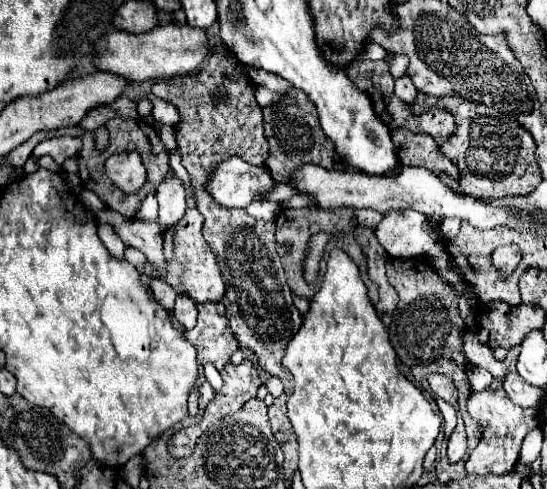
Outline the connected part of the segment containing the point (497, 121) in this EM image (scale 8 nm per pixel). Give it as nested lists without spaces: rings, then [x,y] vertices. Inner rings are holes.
[[[418,93],[416,101],[410,105],[410,111],[424,113],[424,103],[434,103],[436,107],[446,109],[458,121],[458,133],[446,143],[446,149],[442,153],[460,167],[460,173],[462,173],[460,187],[462,189],[490,189],[490,195],[506,195],[506,197],[508,195],[526,195],[526,193],[530,193],[530,187],[526,187],[526,181],[524,181],[524,187],[522,187],[522,181],[520,181],[522,179],[520,177],[520,159],[522,159],[522,155],[518,155],[520,153],[518,149],[522,147],[520,145],[520,131],[526,131],[526,129],[518,121],[514,121],[508,115],[502,115],[494,107],[488,107],[488,105],[482,105],[482,103],[474,103],[474,101],[468,101],[468,99],[458,97],[458,95],[452,95],[452,97],[430,97],[426,93]]]

